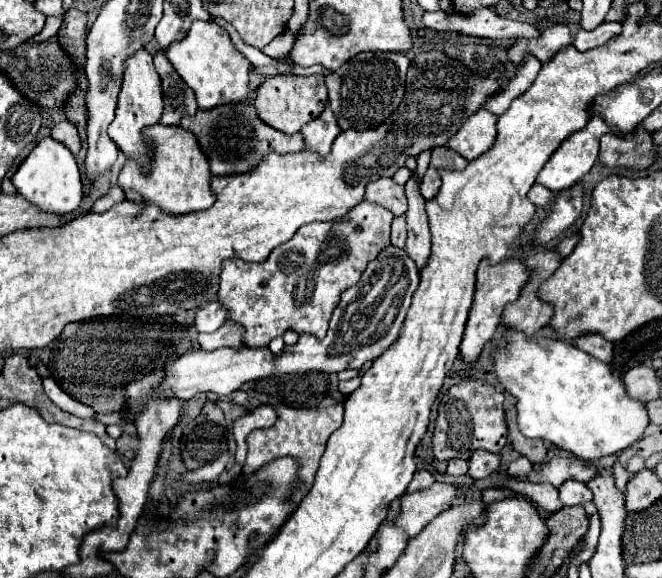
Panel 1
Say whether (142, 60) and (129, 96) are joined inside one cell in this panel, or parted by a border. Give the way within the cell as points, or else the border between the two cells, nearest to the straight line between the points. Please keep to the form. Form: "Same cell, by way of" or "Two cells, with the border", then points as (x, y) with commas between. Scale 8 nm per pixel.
Same cell, by way of (141, 79)

